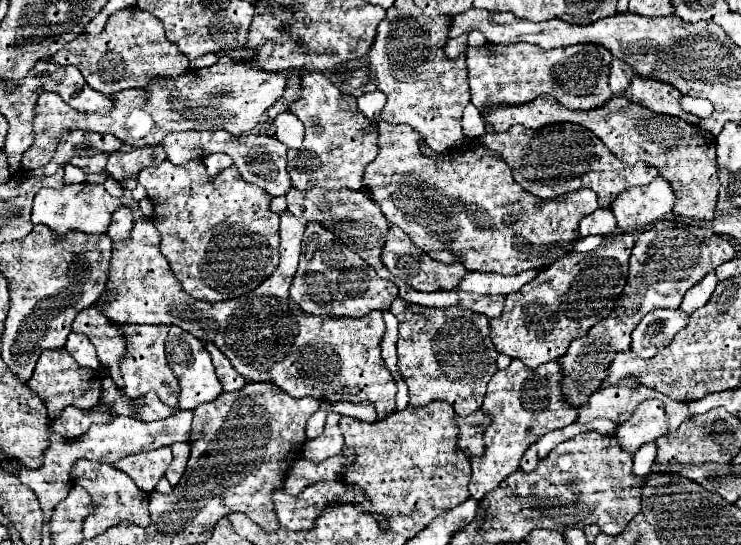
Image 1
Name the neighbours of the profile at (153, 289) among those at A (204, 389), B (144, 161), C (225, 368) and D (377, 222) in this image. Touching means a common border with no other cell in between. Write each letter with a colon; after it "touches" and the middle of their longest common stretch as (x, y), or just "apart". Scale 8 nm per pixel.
A: touches (187, 331)
B: apart
C: touches (227, 359)
D: touches (296, 215)

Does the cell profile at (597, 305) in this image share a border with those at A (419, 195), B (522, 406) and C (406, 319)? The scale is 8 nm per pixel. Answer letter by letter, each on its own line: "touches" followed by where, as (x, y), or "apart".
A: touches (554, 260)
B: touches (534, 367)
C: touches (491, 338)

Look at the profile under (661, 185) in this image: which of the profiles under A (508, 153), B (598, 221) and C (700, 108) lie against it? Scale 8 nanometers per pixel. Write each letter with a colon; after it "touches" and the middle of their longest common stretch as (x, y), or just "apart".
A: touches (631, 187)
B: touches (614, 216)
C: apart

